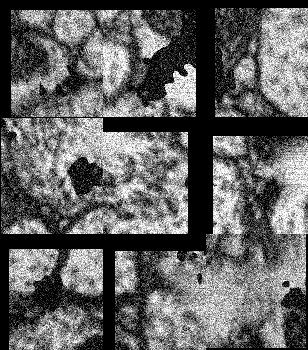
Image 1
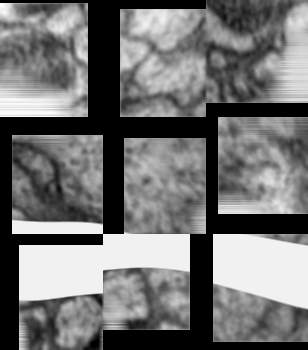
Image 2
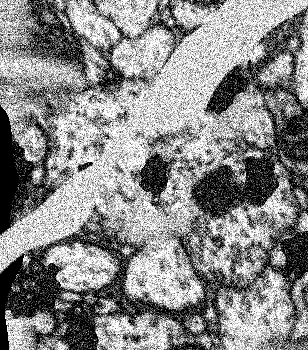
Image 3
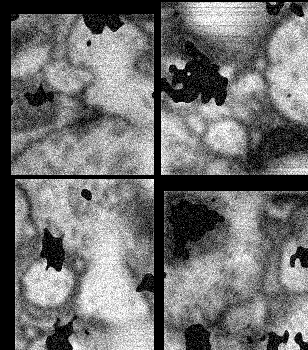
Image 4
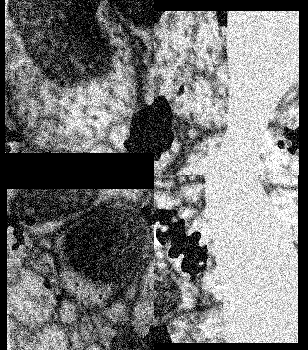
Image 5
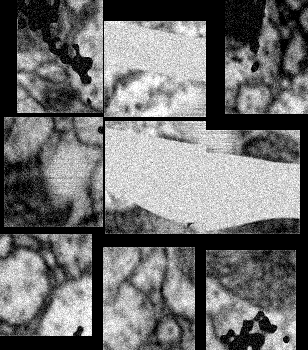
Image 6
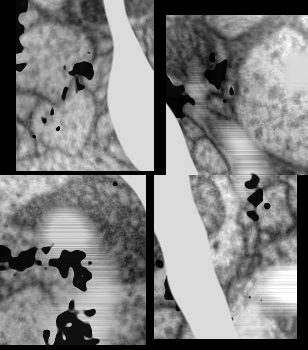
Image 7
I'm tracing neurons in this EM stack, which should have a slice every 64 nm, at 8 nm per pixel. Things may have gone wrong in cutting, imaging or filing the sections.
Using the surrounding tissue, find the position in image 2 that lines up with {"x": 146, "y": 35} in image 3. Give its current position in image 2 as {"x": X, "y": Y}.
{"x": 186, "y": 49}

